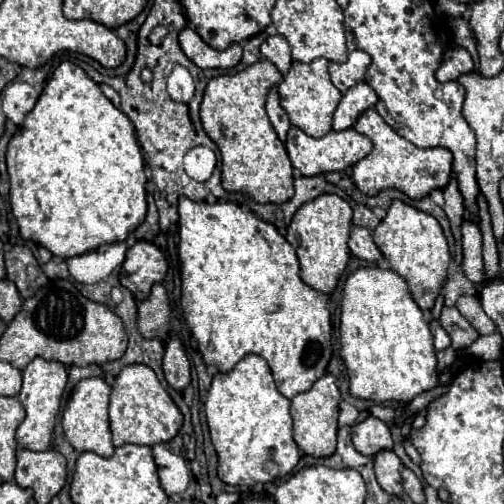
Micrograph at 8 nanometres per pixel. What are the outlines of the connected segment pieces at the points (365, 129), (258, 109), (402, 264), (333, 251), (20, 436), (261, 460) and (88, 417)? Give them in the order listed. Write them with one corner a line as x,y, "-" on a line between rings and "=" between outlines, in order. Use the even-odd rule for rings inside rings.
373,108
367,110
353,128
373,140
373,152
353,166
353,176
351,176
355,186
363,194
375,196
377,192
381,192
385,188
397,188
403,194
407,194
409,198
421,200
421,198
429,196
429,192
433,192
435,188
447,186
449,176
451,176
451,162
453,162
453,156
449,150
417,148
409,140
405,140
403,136
393,132
393,128
=
259,60
237,74
211,78
199,112
207,136
221,150
223,188
247,194
259,204
283,204
293,194
293,166
285,144
279,140
265,112
267,90
281,80
283,74
267,60
=
393,200
387,210
387,216
373,230
373,238
381,254
389,262
389,268
397,272
401,278
405,278
405,282
409,284
413,300
419,304
419,308
433,308
435,298
439,296
439,290
445,284
447,266
451,260
447,240
439,222
431,214
425,214
401,200
=
321,194
311,202
305,202
293,216
287,228
287,242
297,250
297,258
301,264
301,280
311,288
331,294
347,266
349,260
349,232
351,232
351,206
335,196
335,194
=
35,358
27,364
22,372
22,387
19,392
19,402
23,404
27,416
17,428
17,442
27,450
47,450
53,440
53,426
61,408
61,394
67,384
67,368
61,362
49,362
43,358
=
257,354
243,358
231,372
213,376
213,384
205,400
205,414
211,432
211,442
219,456
219,478
225,484
253,486
257,482
269,482
287,476
297,466
301,452
293,440
293,420
289,414
289,406
291,402
275,388
269,364
=
85,378
75,386
75,390
73,390
73,394
63,410
61,424
69,444
77,452
95,452
103,458
109,458
113,454
115,446
111,442
109,414
107,414
109,392
111,392
111,388
103,378

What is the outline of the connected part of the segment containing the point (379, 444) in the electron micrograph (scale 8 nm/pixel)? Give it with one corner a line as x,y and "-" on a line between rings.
369,416
367,420
355,424
351,428
351,436
355,450
365,456
375,456
381,450
393,450
389,426
375,416

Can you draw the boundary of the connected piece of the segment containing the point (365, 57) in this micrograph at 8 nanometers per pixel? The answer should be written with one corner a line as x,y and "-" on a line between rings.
355,50
349,54
349,60
343,64
331,62
329,64
329,74
331,74
331,82
341,90
347,92
353,84
361,82
365,76
367,66
371,64
371,56
363,50

